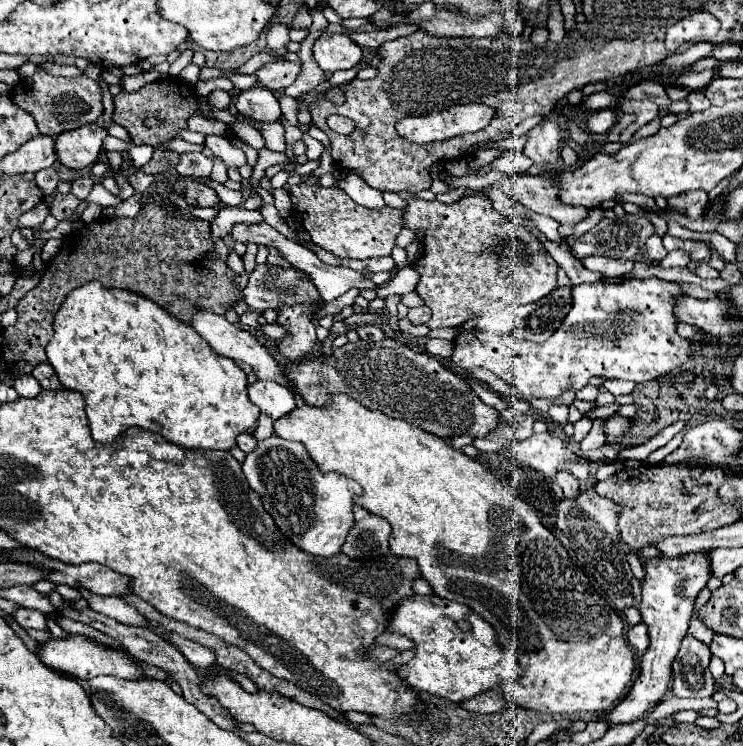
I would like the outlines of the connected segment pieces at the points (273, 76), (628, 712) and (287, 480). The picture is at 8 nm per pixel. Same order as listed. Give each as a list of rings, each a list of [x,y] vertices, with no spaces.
[[[275,60],[275,62],[269,62],[269,64],[261,66],[255,72],[255,76],[257,76],[261,86],[269,88],[271,92],[281,92],[283,88],[287,88],[287,86],[291,86],[295,82],[299,72],[301,72],[301,64],[299,62]]]
[[[693,552],[681,558],[649,558],[645,560],[645,576],[641,582],[641,616],[643,622],[649,626],[649,648],[641,658],[641,674],[635,680],[627,698],[623,698],[605,718],[609,726],[627,724],[643,718],[649,710],[653,710],[663,694],[667,692],[671,680],[671,664],[677,656],[679,644],[687,634],[689,620],[693,616],[693,604],[701,588],[705,588],[707,580],[711,578],[709,570],[709,552]]]
[[[279,436],[261,440],[253,454],[247,454],[243,472],[285,538],[313,556],[333,556],[341,550],[349,530],[355,526],[353,498],[363,494],[363,488],[355,480],[335,472],[323,474],[303,444]]]

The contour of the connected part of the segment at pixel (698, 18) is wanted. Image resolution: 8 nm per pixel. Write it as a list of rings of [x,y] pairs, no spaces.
[[[693,12],[667,30],[665,46],[669,52],[673,52],[683,42],[707,40],[707,36],[715,36],[715,34],[717,34],[717,18],[711,16],[709,12]]]

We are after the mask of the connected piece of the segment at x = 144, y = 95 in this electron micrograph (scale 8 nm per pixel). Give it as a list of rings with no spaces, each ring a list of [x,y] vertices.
[[[181,78],[159,80],[153,84],[145,84],[137,92],[125,92],[123,90],[113,100],[115,100],[115,110],[113,110],[111,120],[115,124],[123,126],[135,144],[149,144],[155,148],[153,158],[145,166],[141,166],[139,170],[145,174],[175,172],[175,166],[179,162],[179,154],[165,150],[165,144],[173,138],[179,138],[179,132],[187,128],[187,120],[191,116],[195,116],[195,114],[201,116],[199,96],[195,94],[195,88],[191,88],[191,84],[183,82]]]

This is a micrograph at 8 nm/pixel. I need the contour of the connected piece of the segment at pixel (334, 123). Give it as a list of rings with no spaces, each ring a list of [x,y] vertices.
[[[337,115],[337,116],[330,116],[329,117],[329,127],[333,131],[337,131],[341,134],[350,134],[354,128],[354,122],[346,117]]]

